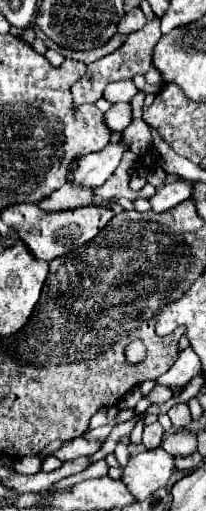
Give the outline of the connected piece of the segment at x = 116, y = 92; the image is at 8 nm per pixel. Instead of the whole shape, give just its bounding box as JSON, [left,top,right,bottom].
[104,80,136,104]

